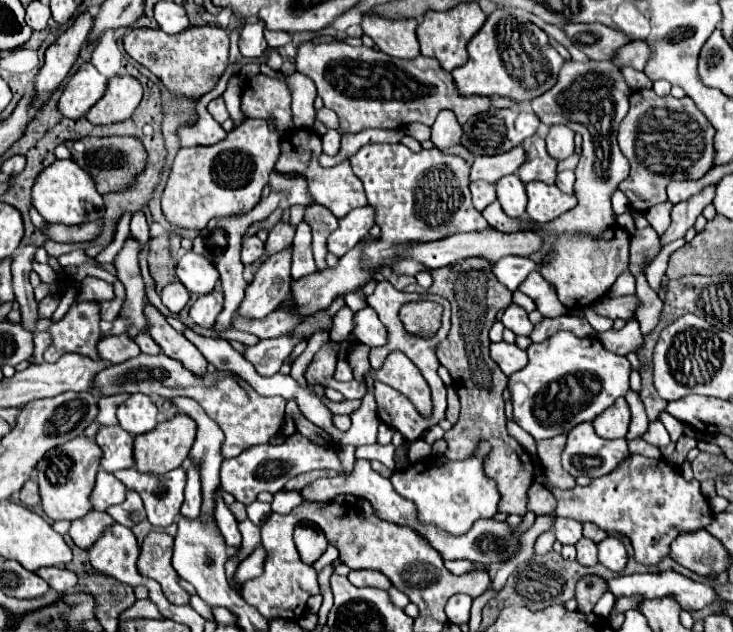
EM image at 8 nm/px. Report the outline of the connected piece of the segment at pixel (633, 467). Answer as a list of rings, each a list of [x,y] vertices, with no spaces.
[[[630,454],[610,474],[592,480],[588,486],[570,490],[552,490],[556,498],[556,516],[578,522],[594,522],[598,528],[630,538],[638,564],[656,566],[668,558],[670,544],[680,532],[696,532],[706,528],[714,514],[700,490],[700,482],[684,480],[678,466],[664,458],[646,458]]]

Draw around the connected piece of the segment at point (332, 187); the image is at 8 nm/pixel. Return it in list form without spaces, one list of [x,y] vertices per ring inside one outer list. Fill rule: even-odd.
[[[294,128],[294,130],[286,132],[282,136],[282,146],[280,148],[282,148],[282,152],[280,152],[280,158],[274,166],[274,172],[302,176],[308,182],[308,194],[312,196],[312,200],[318,202],[318,204],[324,204],[328,210],[332,210],[332,214],[336,218],[344,218],[350,210],[368,204],[362,182],[352,174],[352,168],[350,168],[348,160],[342,160],[340,164],[336,164],[332,168],[320,166],[318,158],[324,154],[324,150],[322,150],[322,138],[314,130]]]

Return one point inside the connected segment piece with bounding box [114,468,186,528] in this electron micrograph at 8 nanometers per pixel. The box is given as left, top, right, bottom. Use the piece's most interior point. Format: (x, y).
(163, 495)

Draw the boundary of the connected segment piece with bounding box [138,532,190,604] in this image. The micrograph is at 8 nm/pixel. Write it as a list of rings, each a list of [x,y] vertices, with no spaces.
[[[150,532],[142,542],[138,568],[140,574],[160,582],[172,604],[189,604],[189,593],[176,582],[176,570],[172,568],[172,546],[174,538],[166,532]]]

